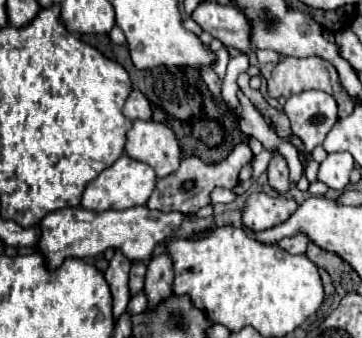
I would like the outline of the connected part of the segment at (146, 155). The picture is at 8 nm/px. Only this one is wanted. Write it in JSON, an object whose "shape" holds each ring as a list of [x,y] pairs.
{"shape":[[[135,120],[127,132],[127,156],[149,164],[157,178],[165,178],[181,164],[181,150],[171,128],[153,120]]]}

